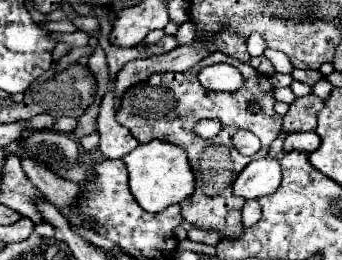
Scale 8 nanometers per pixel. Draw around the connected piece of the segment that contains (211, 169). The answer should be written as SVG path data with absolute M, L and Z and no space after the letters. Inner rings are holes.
M214 52L208 58L204 58L196 68L190 68L188 72L164 72L164 74L150 76L146 82L130 86L120 100L116 122L126 126L140 144L152 142L152 140L164 140L174 146L180 146L188 154L190 168L196 176L196 188L192 196L180 202L182 216L186 222L194 224L196 228L218 230L222 238L228 238L228 236L238 236L244 230L240 220L244 198L240 196L236 198L236 194L232 192L232 184L246 164L250 164L254 158L262 158L268 154L272 140L276 140L276 136L282 130L282 118L274 112L274 104L276 104L274 86L266 74L258 72L248 62L240 62L228 54ZM218 62L232 64L242 72L244 86L238 92L214 92L204 88L198 82L198 72L204 66L218 64ZM156 92L168 92L168 96L172 96L172 108L168 108L168 112L160 112L160 104L156 104ZM250 100L256 100L262 106L258 114L252 114L248 110ZM206 118L218 120L222 124L222 130L214 140L204 140L194 132L194 126ZM240 130L250 130L260 138L262 148L254 154L254 158L242 156L234 148L232 136Z

